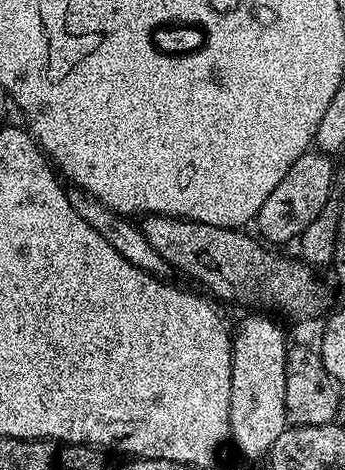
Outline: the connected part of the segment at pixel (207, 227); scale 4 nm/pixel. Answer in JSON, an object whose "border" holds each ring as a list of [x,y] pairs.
{"border":[[[167,214],[145,215],[140,229],[144,240],[168,260],[171,271],[178,273],[179,270],[195,278],[203,286],[203,291],[211,290],[206,292],[215,299],[223,298],[238,306],[263,306],[266,312],[279,310],[290,318],[310,318],[326,306],[326,290],[318,283],[314,275],[317,273],[297,257],[277,254],[274,251],[277,249],[263,244],[253,233],[246,234],[250,232],[238,228],[220,228],[216,224],[200,224]]]}

